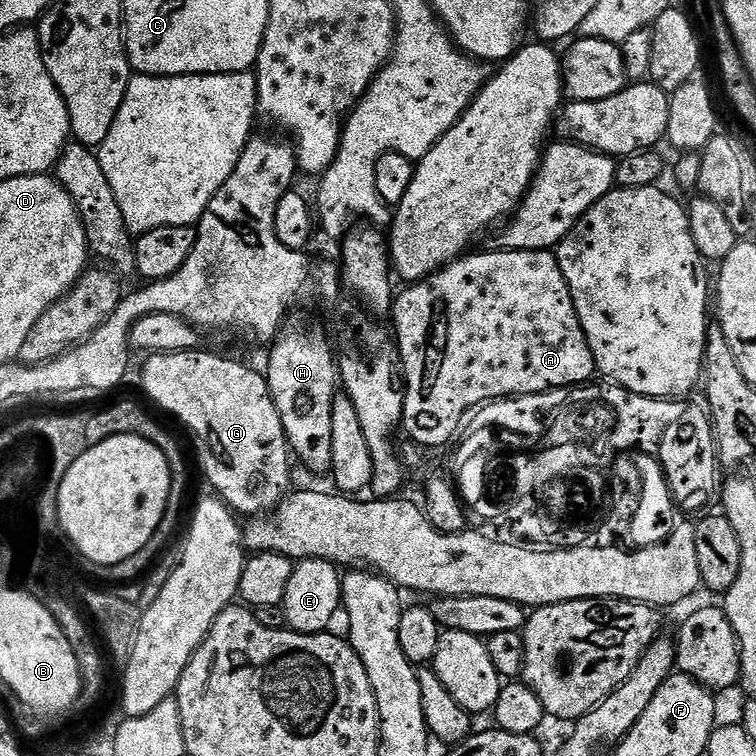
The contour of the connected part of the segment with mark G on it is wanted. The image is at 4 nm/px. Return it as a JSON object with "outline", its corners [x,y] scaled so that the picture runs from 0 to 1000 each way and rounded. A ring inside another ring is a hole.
{"outline":[[[265,464],[197,470],[190,481],[190,519],[209,538],[234,550],[259,575],[265,619],[270,623],[271,632],[286,644],[284,655],[290,660],[323,685],[358,679],[382,655],[381,639],[386,635],[389,608],[384,602],[381,577],[360,530],[351,493],[337,492],[312,476]]]}

